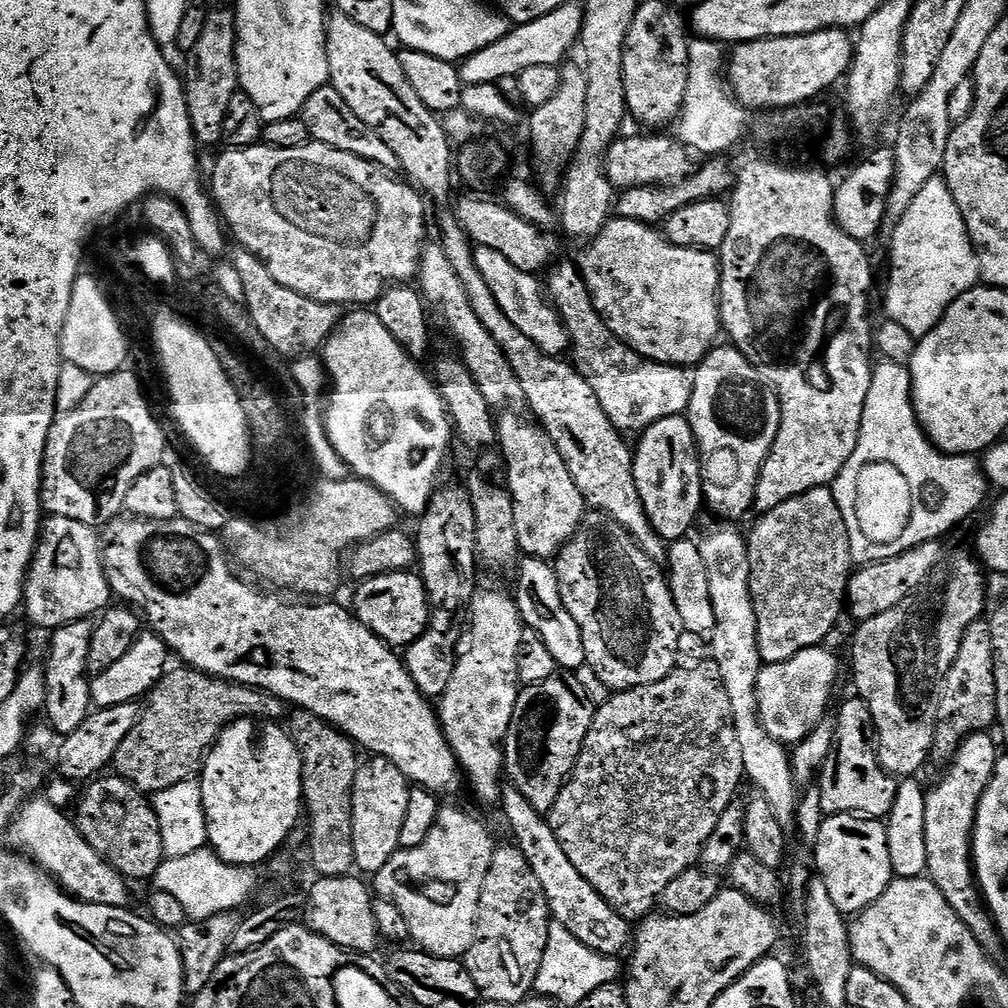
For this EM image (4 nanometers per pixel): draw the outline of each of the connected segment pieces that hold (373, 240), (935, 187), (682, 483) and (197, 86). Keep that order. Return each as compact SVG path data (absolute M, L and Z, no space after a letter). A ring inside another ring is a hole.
M263 142L250 146L249 148L228 148L224 150L224 153L216 160L216 165L212 168L212 188L210 184L210 195L218 209L219 215L222 217L223 223L226 225L227 231L236 235L236 240L241 249L245 252L253 252L258 259L265 264L270 270L272 277L278 282L282 282L282 286L286 286L290 290L294 290L296 293L302 294L304 297L310 298L312 301L322 302L323 304L339 304L341 306L370 306L379 300L384 287L397 283L409 283L413 281L419 275L419 262L420 255L423 252L423 246L426 242L424 234L426 228L424 226L424 203L426 203L425 197L415 188L411 183L405 182L403 184L400 180L395 180L392 174L389 174L385 169L378 167L377 164L371 164L369 160L363 160L358 158L354 154L349 152L343 152L342 150L334 150L330 146L325 144L318 144L315 142L309 142L301 146L301 148L272 148L269 144Z
M943 178L926 182L892 232L892 273L884 292L887 319L919 338L930 334L954 301L981 283L976 248Z
M683 415L662 418L654 422L642 432L639 437L640 445L635 445L632 458L632 469L634 470L634 482L638 486L638 494L642 498L644 512L650 518L654 530L665 541L685 539L700 512L700 504L705 503L704 479L700 473L700 449L696 446L696 435L692 433L691 426Z
M216 8L208 12L202 26L198 43L186 54L188 65L182 68L184 97L188 103L188 117L192 123L192 133L196 135L197 145L217 144L222 141L222 122L226 118L226 109L230 98L238 91L236 75L236 18L231 11Z

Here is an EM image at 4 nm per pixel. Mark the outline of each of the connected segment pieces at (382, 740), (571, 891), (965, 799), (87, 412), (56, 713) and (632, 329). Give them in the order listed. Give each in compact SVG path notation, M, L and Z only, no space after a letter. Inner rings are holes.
M120 518L115 521L107 529L108 532L108 540L106 536L106 543L103 545L102 548L102 555L104 557L104 573L108 576L108 584L112 588L113 597L119 598L121 596L123 603L125 605L131 606L143 619L146 621L147 627L151 629L151 631L155 632L157 636L160 637L161 640L164 641L165 644L168 645L169 649L173 653L176 652L178 655L181 656L183 663L187 665L187 667L195 668L198 672L205 672L207 676L215 676L218 680L228 680L232 684L245 684L247 688L258 688L261 692L269 692L271 696L277 696L279 700L283 700L287 702L289 705L295 706L297 709L312 712L318 718L322 718L327 724L333 724L336 728L340 729L341 732L344 733L345 736L348 736L353 742L355 742L361 749L364 748L368 751L368 754L371 754L373 757L382 759L382 760L389 760L394 766L398 766L398 770L402 770L402 774L404 775L409 782L411 782L415 787L424 788L427 792L431 792L435 794L437 797L443 798L443 796L448 796L451 792L456 792L460 788L460 780L462 784L462 769L460 764L456 761L456 755L454 754L454 750L448 745L446 738L444 737L443 730L440 729L440 717L434 711L433 705L432 708L429 701L420 692L419 686L412 681L411 674L408 672L407 668L405 667L405 661L401 659L399 655L389 645L385 644L384 641L379 640L378 637L368 627L361 622L361 620L357 620L355 615L351 611L348 612L346 609L343 608L340 604L332 604L336 602L305 602L303 599L300 598L288 598L292 600L283 600L283 595L280 594L272 594L276 596L263 596L262 593L259 592L258 589L255 588L252 584L247 584L246 581L243 580L240 576L235 576L232 573L232 564L233 561L230 559L229 553L226 551L225 545L222 543L221 537L217 535L215 531L206 529L206 528L199 528L198 526L194 526L194 522L186 522L182 519L174 519L174 520L137 520L135 518Z
M508 786L500 793L499 807L504 807L504 816L512 827L515 843L522 850L526 862L530 862L530 870L534 870L538 882L542 882L542 890L546 894L548 911L551 919L557 924L566 926L582 946L594 950L603 956L619 957L620 952L627 953L634 939L634 928L625 917L608 905L606 898L578 874L574 862L566 858L566 850L558 842L554 830L547 819L522 798L517 788Z
M975 732L972 736L967 736L945 767L949 768L945 770L944 777L932 789L927 789L925 840L927 879L932 880L934 886L938 886L938 890L942 890L942 898L946 898L954 914L958 914L958 918L966 922L970 934L978 938L982 950L996 958L1003 950L1005 941L982 899L972 862L972 832L976 828L978 806L982 802L984 792L990 786L990 778L994 774L998 759L996 744L990 737L988 732Z
M128 371L99 377L77 408L53 419L40 489L40 503L48 516L74 518L91 528L103 529L124 512L130 486L142 474L161 467L164 432L148 409L139 378Z
M91 619L76 620L72 624L63 624L60 628L51 633L52 645L48 648L48 664L44 668L44 677L46 678L46 702L43 711L48 712L46 717L57 737L63 738L82 726L82 722L89 716L90 709L93 707L92 689L90 687L90 673L88 670L88 651L90 650L90 638L94 627Z
M623 218L609 219L605 228L587 241L585 248L588 249L578 259L578 267L588 287L587 295L618 339L647 359L683 369L699 364L712 351L716 335L722 332L720 262L716 252L675 244L659 227Z

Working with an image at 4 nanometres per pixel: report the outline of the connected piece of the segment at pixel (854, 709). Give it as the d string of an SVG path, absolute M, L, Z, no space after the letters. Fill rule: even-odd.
M851 698L840 708L840 713L834 716L836 729L836 743L834 754L829 756L818 776L818 787L822 794L822 810L825 816L842 816L855 814L865 818L887 817L894 806L897 781L889 776L880 765L880 753L877 741L874 739L876 727L872 725L872 715L866 702L859 698Z

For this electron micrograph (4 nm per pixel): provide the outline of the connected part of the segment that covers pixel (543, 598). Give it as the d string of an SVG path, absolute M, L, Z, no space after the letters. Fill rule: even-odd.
M524 558L519 561L518 573L520 581L514 587L516 605L520 611L520 617L525 625L532 628L540 635L548 656L557 664L560 670L577 670L586 664L584 655L584 643L582 642L582 630L578 622L566 610L566 606L560 597L560 589L555 581L556 569L549 561L535 558Z

